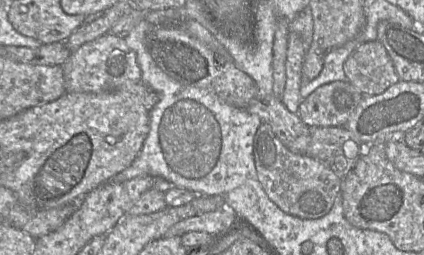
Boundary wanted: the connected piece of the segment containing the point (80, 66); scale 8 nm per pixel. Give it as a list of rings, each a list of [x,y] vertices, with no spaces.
[[[105,33],[93,41],[84,43],[62,64],[65,81],[65,92],[69,93],[102,93],[116,90],[127,82],[141,81],[141,70],[135,52],[130,49],[125,38]]]

